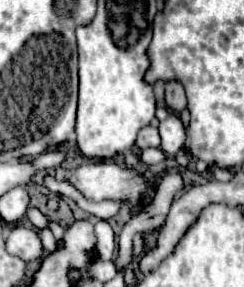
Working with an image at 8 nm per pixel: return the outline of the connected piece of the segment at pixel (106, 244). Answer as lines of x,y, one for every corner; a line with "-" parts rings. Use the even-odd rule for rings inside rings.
96,226
94,230
97,238
97,243
95,247
95,256
98,258
96,259
99,259
102,261
113,260
112,257
116,250
114,233
96,233

